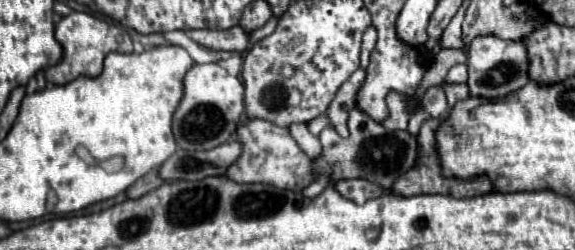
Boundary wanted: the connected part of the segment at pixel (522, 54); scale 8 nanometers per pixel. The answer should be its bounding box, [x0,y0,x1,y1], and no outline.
[467,34,531,98]

